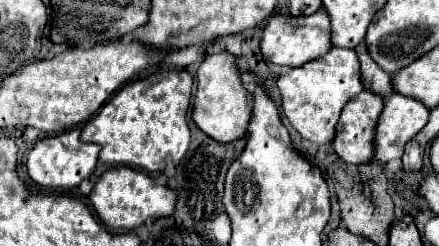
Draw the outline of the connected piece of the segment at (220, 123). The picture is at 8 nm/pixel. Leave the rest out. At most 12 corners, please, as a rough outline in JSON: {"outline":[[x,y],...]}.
{"outline":[[205,56],[195,124],[217,142],[247,134],[253,94],[239,56]]}

